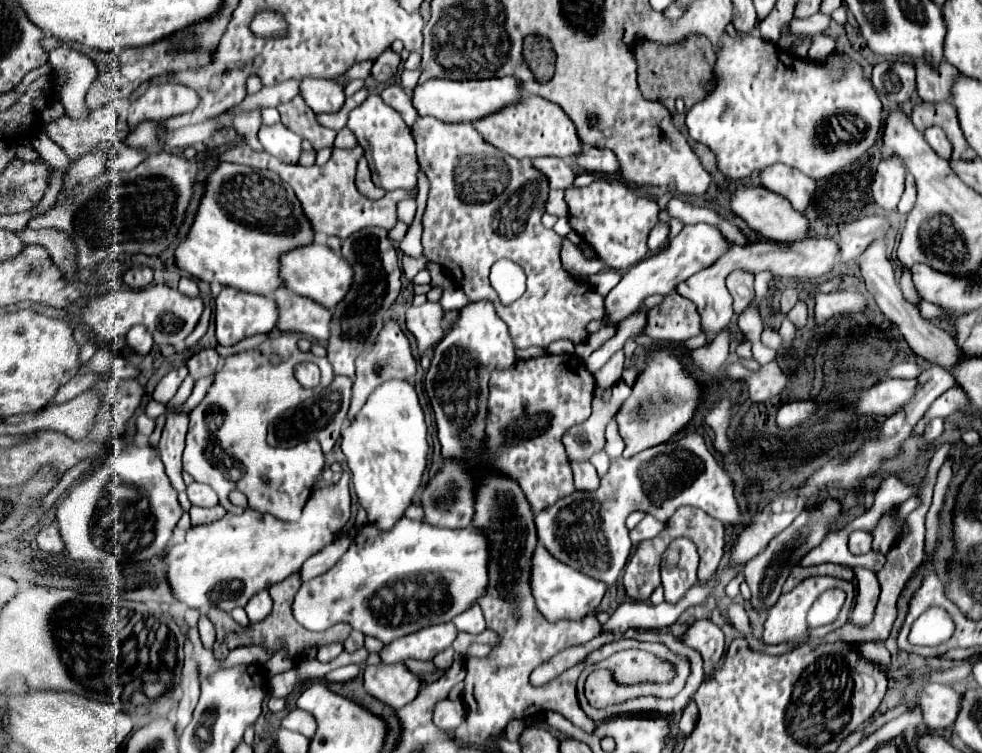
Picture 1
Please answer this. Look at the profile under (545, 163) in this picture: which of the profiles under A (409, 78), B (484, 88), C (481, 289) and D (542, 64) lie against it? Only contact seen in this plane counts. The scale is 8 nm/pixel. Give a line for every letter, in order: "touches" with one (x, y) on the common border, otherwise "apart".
A: apart
B: apart
C: touches (541, 173)
D: apart

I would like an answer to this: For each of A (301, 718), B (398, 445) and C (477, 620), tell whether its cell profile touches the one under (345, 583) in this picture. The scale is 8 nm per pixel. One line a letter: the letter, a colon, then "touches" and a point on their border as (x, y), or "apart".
A: apart
B: touches (385, 530)
C: touches (463, 610)

